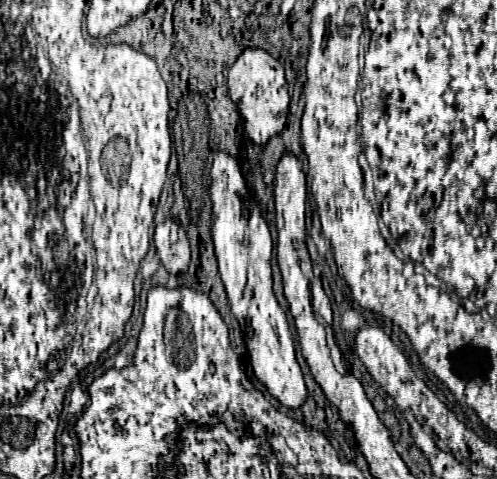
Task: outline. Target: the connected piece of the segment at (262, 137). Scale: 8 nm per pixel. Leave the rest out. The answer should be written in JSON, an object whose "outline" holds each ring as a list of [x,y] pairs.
{"outline":[[[248,48],[240,54],[228,72],[228,90],[232,102],[238,104],[238,112],[244,120],[244,134],[258,146],[264,146],[272,136],[280,134],[288,116],[288,84],[284,80],[284,66],[272,58],[266,50]]]}

